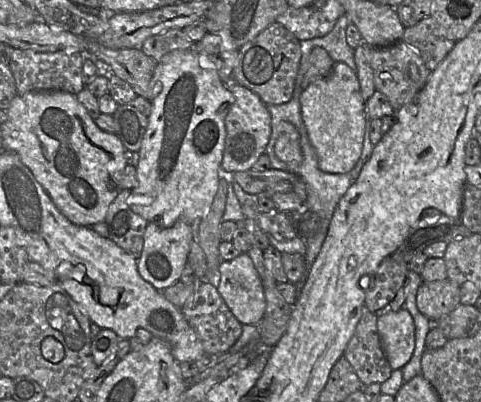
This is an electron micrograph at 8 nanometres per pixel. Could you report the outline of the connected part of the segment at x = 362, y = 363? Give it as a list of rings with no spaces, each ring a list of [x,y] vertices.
[[[364,305],[356,330],[343,354],[364,386],[382,384],[393,371],[381,347],[377,320],[378,317]]]

